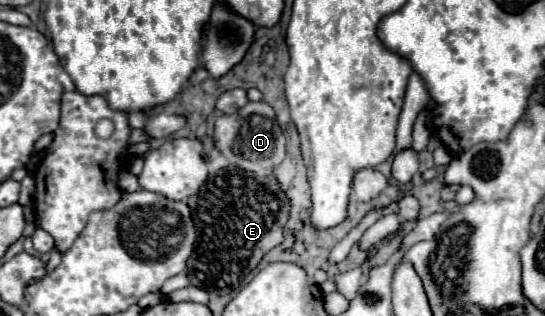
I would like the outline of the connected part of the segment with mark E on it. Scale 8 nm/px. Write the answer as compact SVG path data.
M232 165L212 171L200 191L188 199L188 207L198 235L188 259L188 279L192 287L216 295L236 291L262 255L282 243L282 229L290 211L290 203L286 203L274 177L256 177Z

